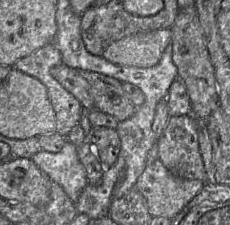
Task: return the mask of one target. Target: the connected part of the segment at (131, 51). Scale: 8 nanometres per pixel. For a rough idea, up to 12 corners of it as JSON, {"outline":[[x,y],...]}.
{"outline":[[171,28],[136,33],[110,44],[103,57],[122,66],[159,62]]}

